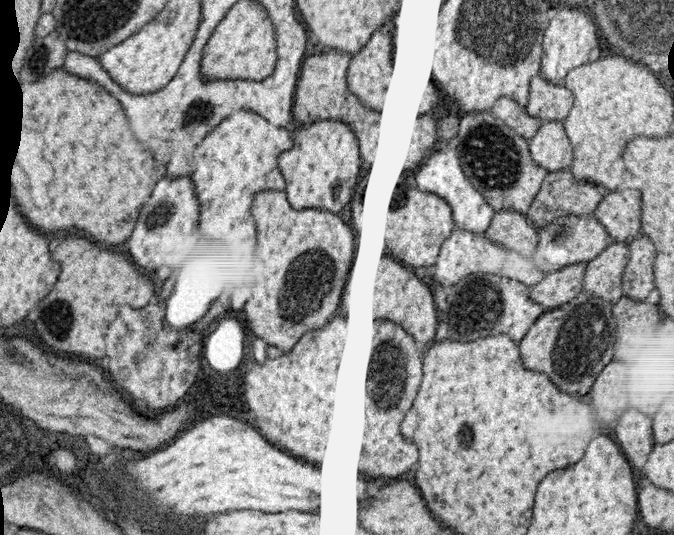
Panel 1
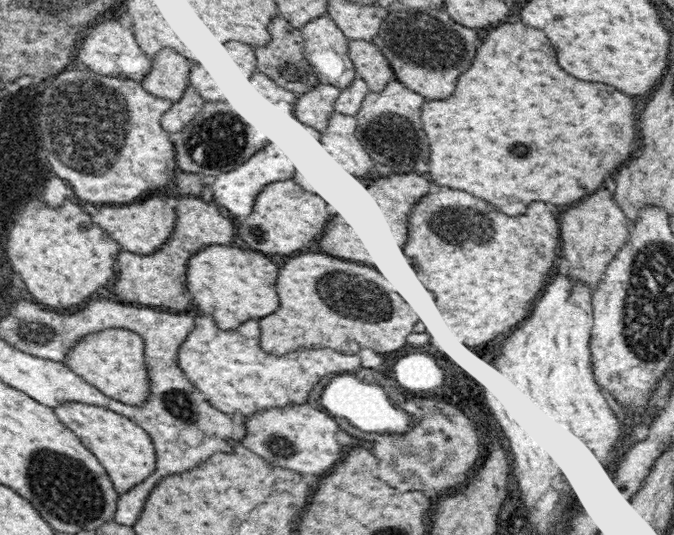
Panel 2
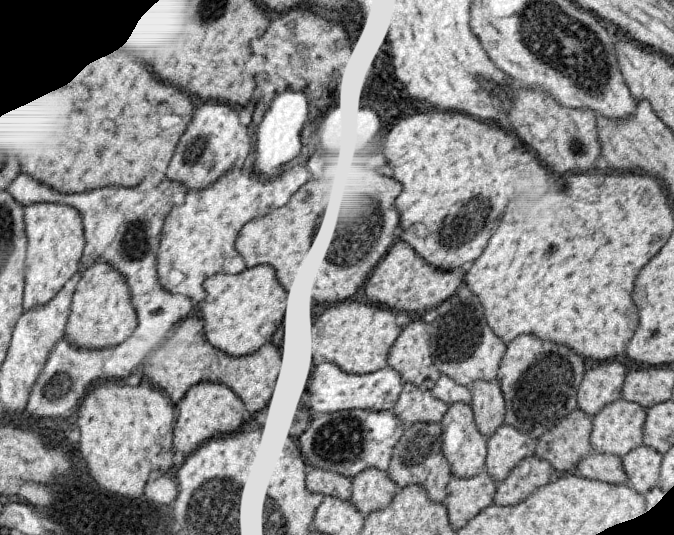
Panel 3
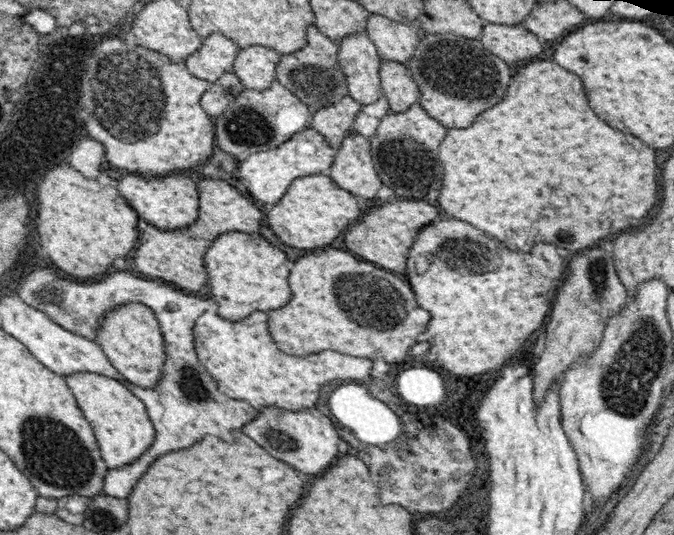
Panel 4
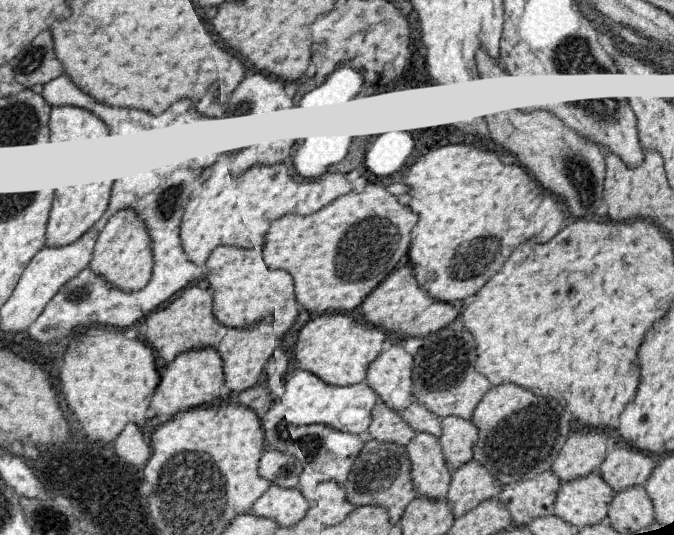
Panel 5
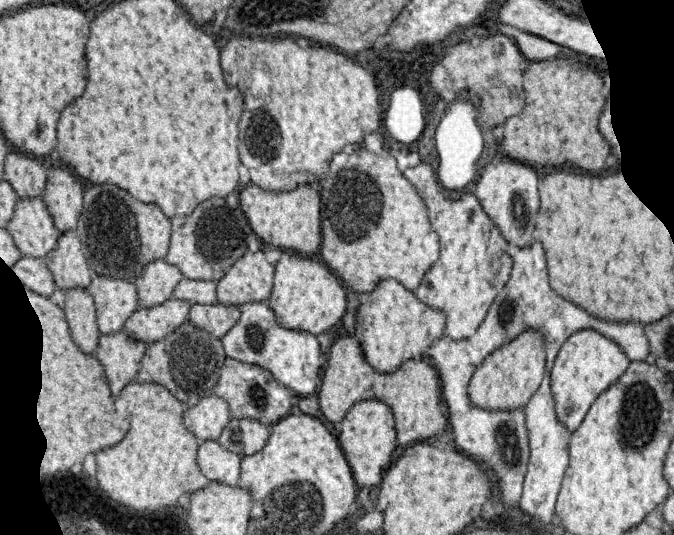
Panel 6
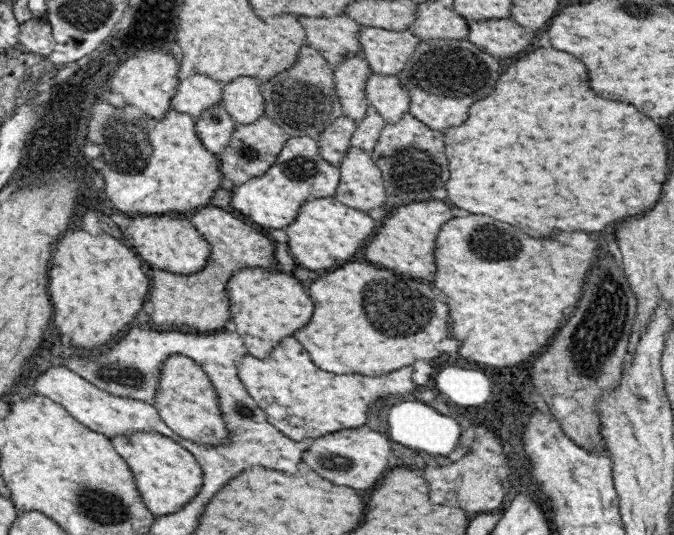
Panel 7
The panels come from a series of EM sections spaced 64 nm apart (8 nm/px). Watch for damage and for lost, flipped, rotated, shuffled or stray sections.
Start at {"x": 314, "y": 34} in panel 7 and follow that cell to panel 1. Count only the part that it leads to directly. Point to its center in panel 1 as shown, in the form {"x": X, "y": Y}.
{"x": 618, "y": 213}

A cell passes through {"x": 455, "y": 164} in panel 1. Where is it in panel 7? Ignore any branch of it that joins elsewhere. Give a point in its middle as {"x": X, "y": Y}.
{"x": 272, "y": 201}

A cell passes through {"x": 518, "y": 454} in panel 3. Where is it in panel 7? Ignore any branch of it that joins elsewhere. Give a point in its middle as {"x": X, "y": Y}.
{"x": 385, "y": 52}

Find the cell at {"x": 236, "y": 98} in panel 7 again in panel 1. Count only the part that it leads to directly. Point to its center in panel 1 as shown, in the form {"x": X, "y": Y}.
{"x": 550, "y": 148}

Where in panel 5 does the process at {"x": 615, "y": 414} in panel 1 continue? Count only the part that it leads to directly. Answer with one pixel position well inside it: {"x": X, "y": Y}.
{"x": 583, "y": 453}

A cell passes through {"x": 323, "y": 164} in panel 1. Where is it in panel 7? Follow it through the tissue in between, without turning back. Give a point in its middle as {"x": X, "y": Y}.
{"x": 265, "y": 305}

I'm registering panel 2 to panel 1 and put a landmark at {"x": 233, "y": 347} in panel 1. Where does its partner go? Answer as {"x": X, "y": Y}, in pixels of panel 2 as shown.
{"x": 412, "y": 361}

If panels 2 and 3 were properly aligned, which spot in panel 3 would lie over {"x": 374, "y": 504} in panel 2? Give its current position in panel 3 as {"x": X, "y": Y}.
{"x": 221, "y": 54}

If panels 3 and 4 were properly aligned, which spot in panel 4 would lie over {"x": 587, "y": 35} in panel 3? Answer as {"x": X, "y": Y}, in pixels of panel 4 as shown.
{"x": 657, "y": 360}

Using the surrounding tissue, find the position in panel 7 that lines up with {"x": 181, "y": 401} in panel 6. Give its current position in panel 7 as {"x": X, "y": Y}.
{"x": 264, "y": 75}

